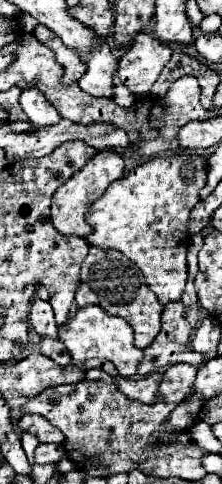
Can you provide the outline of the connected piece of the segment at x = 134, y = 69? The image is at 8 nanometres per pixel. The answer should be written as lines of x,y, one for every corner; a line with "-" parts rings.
139,31
119,61
119,79
135,95
151,93
151,87
169,57
171,49
167,45
161,45
161,41

